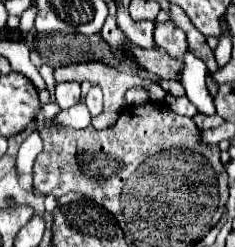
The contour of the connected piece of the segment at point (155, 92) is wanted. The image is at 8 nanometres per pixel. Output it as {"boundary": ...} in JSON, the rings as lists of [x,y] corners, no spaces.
{"boundary":[[[83,62],[83,64],[61,66],[61,68],[55,70],[55,82],[83,82],[83,80],[89,80],[89,82],[97,84],[97,86],[103,90],[103,111],[99,116],[93,116],[93,118],[91,118],[91,124],[93,124],[95,128],[109,128],[109,126],[113,126],[113,124],[117,122],[119,112],[127,106],[127,104],[125,104],[125,92],[127,92],[131,86],[145,86],[145,88],[149,90],[151,102],[163,102],[163,98],[165,98],[165,94],[167,94],[157,82],[139,78],[139,76],[133,74],[125,64],[121,64],[121,66],[107,66],[107,64],[101,64],[101,62]]]}

